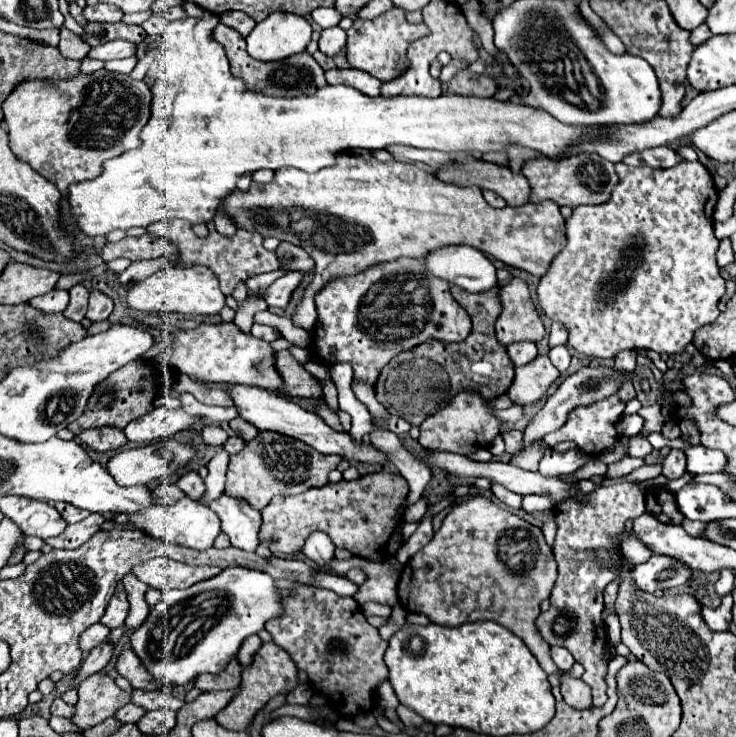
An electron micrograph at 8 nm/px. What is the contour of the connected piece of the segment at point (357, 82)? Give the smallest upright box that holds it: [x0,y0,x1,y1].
[326,68,380,96]

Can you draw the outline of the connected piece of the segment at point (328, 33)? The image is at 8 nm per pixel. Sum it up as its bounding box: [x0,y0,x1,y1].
[320,26,346,58]

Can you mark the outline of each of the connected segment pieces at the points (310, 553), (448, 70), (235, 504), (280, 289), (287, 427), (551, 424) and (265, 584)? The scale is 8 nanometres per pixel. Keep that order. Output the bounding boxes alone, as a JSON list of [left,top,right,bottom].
[[302,532,334,566],[440,60,470,88],[208,494,262,552],[264,272,304,308],[226,386,388,464],[522,366,622,450],[132,566,282,686]]

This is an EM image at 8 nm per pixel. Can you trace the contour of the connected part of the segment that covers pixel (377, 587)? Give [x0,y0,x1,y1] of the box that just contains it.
[322,558,402,608]

